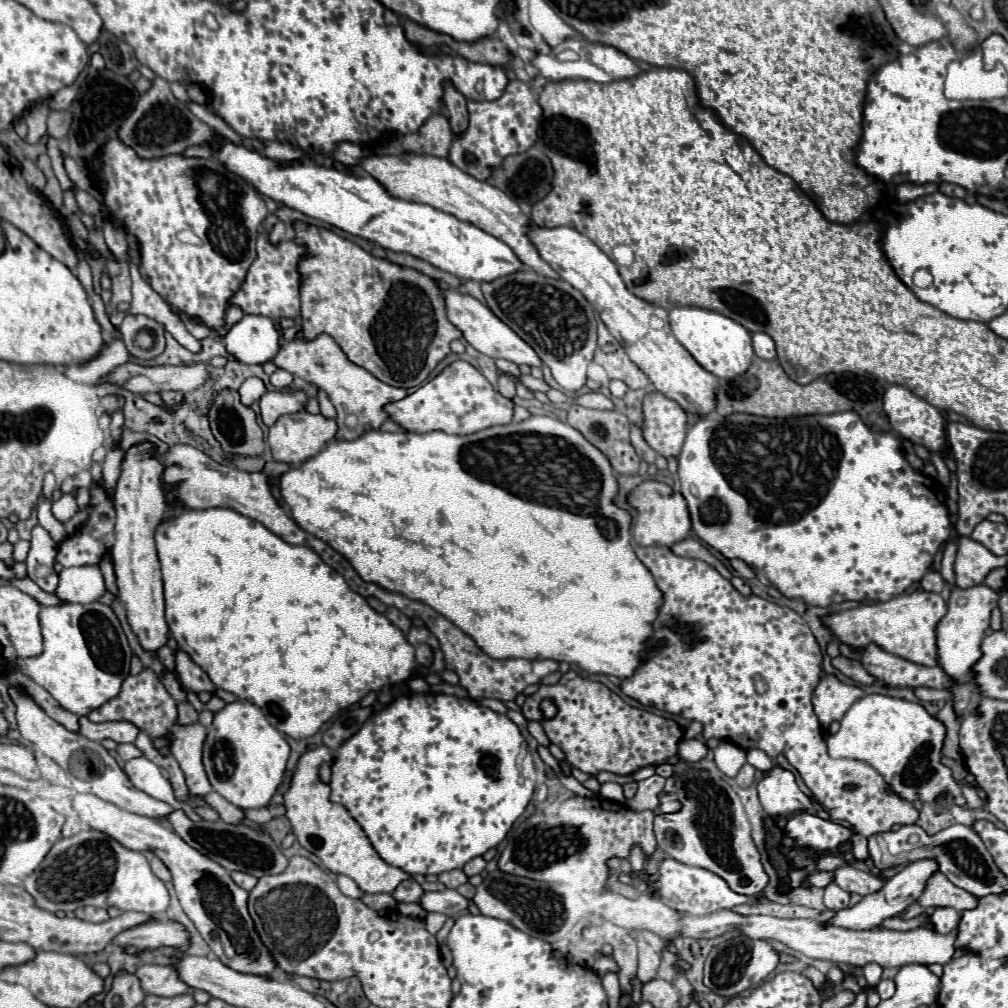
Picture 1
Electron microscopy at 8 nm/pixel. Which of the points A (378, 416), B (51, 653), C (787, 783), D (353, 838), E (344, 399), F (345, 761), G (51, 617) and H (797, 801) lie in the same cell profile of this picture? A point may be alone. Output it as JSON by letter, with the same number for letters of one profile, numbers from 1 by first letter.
{"A":1,"B":2,"C":3,"D":4,"E":1,"F":5,"G":2,"H":3}

